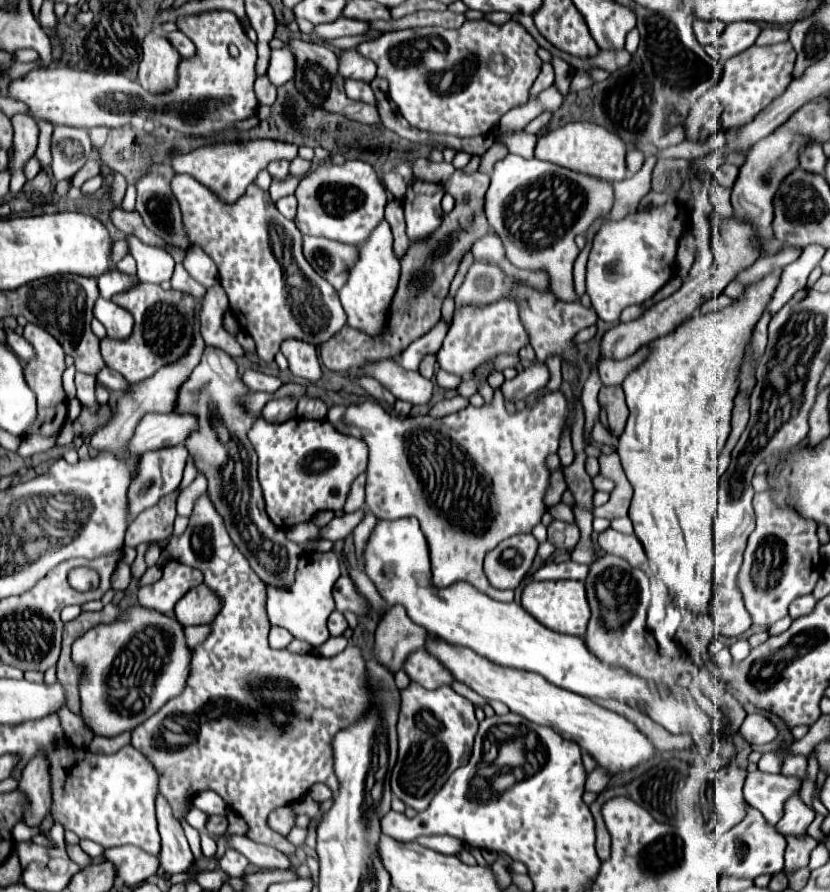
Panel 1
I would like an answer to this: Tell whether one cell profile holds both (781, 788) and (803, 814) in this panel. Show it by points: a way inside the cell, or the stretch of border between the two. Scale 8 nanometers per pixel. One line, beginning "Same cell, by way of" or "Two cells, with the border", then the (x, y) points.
Two cells, with the border (775, 826), (782, 819), (784, 813), (783, 807), (786, 803), (786, 800), (795, 791), (798, 791), (800, 789)

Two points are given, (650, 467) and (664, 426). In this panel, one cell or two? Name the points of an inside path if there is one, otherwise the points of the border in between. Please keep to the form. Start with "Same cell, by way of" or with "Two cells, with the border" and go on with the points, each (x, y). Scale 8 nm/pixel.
Same cell, by way of (659, 447)

